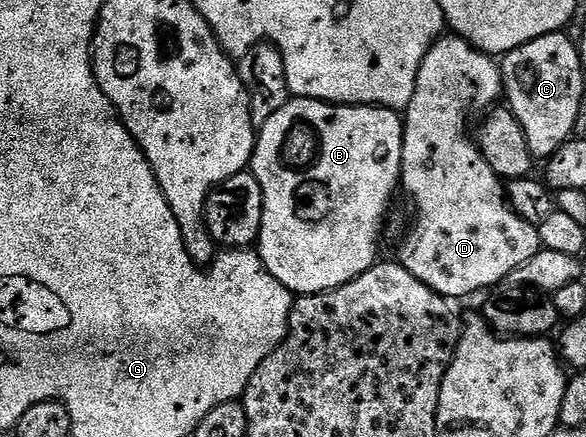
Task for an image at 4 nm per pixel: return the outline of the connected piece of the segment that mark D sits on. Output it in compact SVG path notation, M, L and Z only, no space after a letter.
M446 33L420 65L412 101L404 112L400 187L410 194L418 216L402 243L400 262L436 293L459 301L497 283L505 284L513 271L540 250L537 226L518 216L503 196L478 187L458 191L458 171L490 171L482 150L466 132L466 118L477 111L489 112L503 95L499 60L478 51L468 40Z

